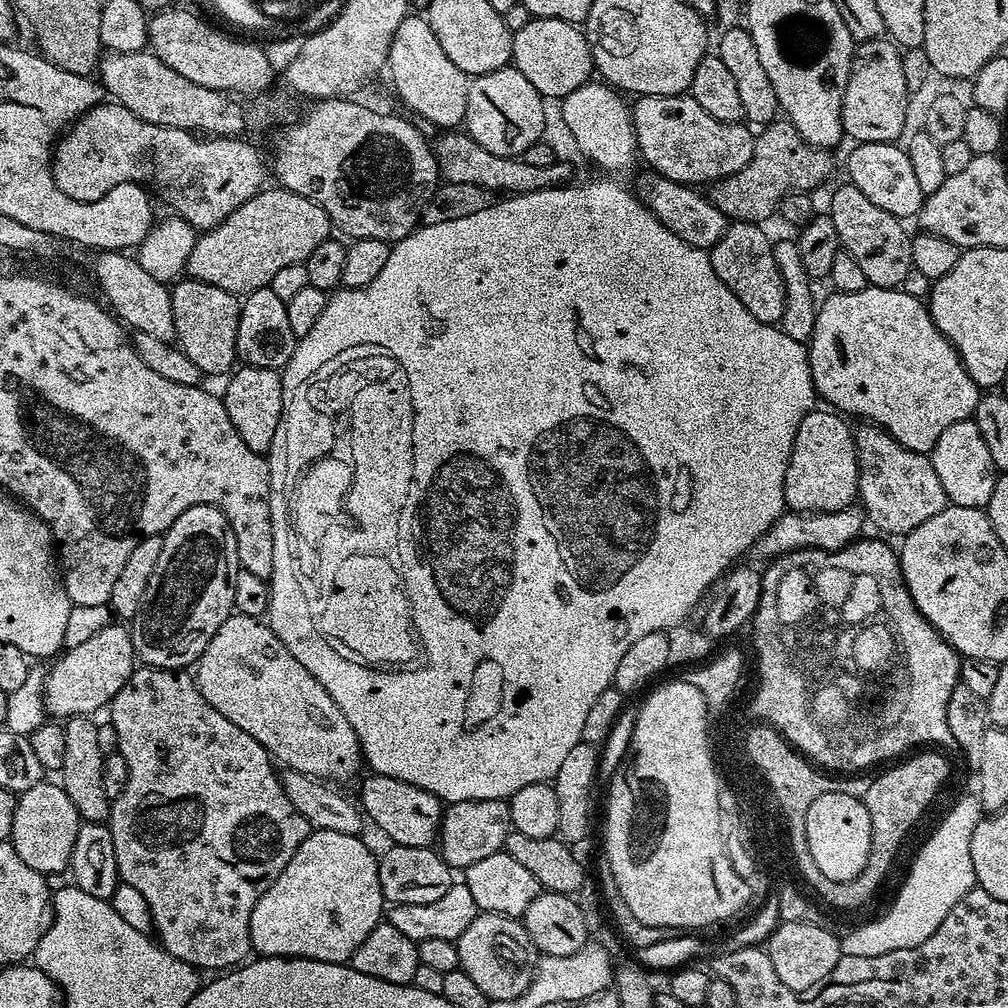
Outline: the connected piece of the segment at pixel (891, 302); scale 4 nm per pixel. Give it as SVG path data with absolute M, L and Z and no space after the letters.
M869 286L857 292L833 291L831 295L825 300L823 297L817 307L812 338L806 345L817 397L829 400L829 405L841 414L861 416L861 421L884 429L910 450L931 453L946 426L954 426L954 422L975 413L982 390L970 378L954 346L934 326L927 303L900 288Z

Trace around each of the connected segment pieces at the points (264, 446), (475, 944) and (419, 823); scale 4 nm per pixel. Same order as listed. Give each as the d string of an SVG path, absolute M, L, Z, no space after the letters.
M240 366L227 377L228 385L222 391L226 414L230 414L230 422L234 422L238 438L242 438L250 450L261 454L267 454L272 448L274 430L278 430L278 422L282 418L286 397L280 377L281 373L275 368Z
M480 912L474 918L474 922L470 922L470 926L466 926L466 931L454 943L458 950L459 968L466 974L470 974L470 979L480 987L482 994L488 996L489 1001L513 1000L521 996L530 986L534 975L534 960L532 964L534 949L530 934L517 917Z
M375 774L369 777L360 788L360 796L358 795L358 804L365 817L371 823L373 820L389 836L392 844L433 847L440 835L442 801L418 786L410 786L410 782L398 782L398 778Z

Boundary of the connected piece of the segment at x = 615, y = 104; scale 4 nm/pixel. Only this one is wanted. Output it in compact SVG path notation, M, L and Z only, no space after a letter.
M589 82L578 86L570 95L563 97L560 116L572 135L572 140L600 168L608 172L624 172L638 160L636 135L632 129L632 114L625 97L607 83Z

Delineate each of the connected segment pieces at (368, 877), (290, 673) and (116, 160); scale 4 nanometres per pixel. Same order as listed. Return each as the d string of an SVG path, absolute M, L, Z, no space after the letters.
M338 830L309 831L308 837L294 850L294 858L278 874L278 878L258 898L254 914L250 914L250 942L252 952L265 956L303 956L327 964L348 964L354 950L366 942L366 934L381 923L386 912L382 886L378 882L378 856L363 844L360 836L338 834Z
M233 614L228 617L226 622L222 622L222 626L218 626L218 634L214 634L214 638L210 638L206 650L194 665L194 679L202 698L206 698L206 702L210 702L210 706L214 706L214 710L218 710L218 714L222 714L222 718L230 718L230 722L234 722L234 726L246 730L246 734L253 736L268 751L269 756L275 758L281 765L284 763L285 769L314 776L317 780L325 782L340 782L336 780L354 779L356 771L362 768L356 725L346 718L346 714L342 714L342 710L338 710L334 698L330 698L330 694L326 694L326 686L322 686L322 682L318 682L318 678L314 678L314 674L310 674L310 670L306 670L306 666L302 666L302 662L298 662L298 658L294 658L294 654L290 654L290 650L286 650L286 646L282 646L280 639L274 635L263 619Z
M115 102L96 104L59 137L52 153L52 177L62 194L78 202L94 202L110 194L110 190L119 184L141 185L150 190L153 197L161 196L179 219L185 220L200 234L221 224L266 184L264 156L244 138L201 138L184 128L146 122Z

